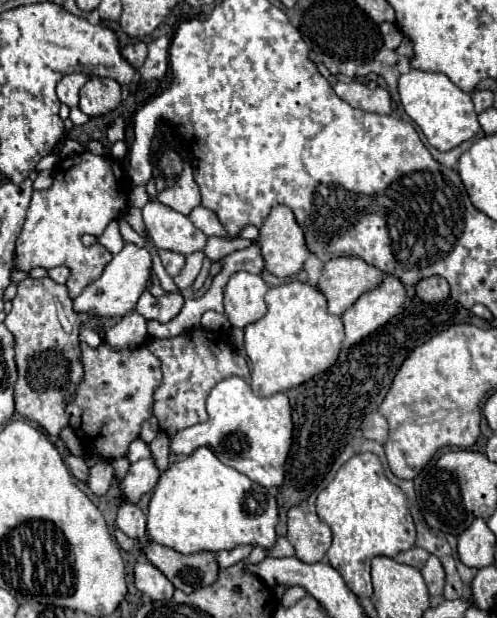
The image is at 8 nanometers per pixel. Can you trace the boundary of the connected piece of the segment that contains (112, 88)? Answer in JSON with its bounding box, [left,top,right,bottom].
[79,76,121,116]

